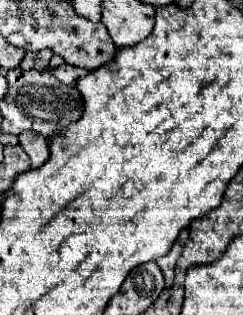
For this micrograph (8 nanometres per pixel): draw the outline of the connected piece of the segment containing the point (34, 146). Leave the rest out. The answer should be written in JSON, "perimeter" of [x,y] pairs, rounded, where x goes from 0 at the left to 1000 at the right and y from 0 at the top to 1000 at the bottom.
{"perimeter":[[[111,413],[78,432],[78,457],[111,483],[111,495],[128,502],[128,533],[160,533],[202,502],[193,438],[169,425],[136,425],[128,413]]]}

